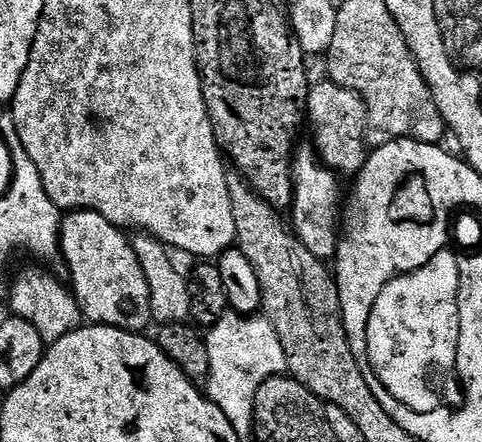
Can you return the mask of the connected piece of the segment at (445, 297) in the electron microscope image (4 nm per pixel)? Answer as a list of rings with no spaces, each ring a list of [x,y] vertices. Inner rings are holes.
[[[452,250],[434,256],[422,268],[400,275],[384,286],[375,301],[367,324],[368,355],[379,378],[380,386],[403,406],[409,413],[429,414],[441,407],[442,398],[434,386],[434,370],[452,370],[456,365],[459,348],[459,308],[462,291],[462,270]]]

